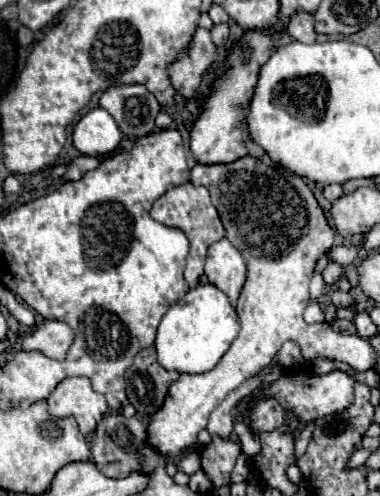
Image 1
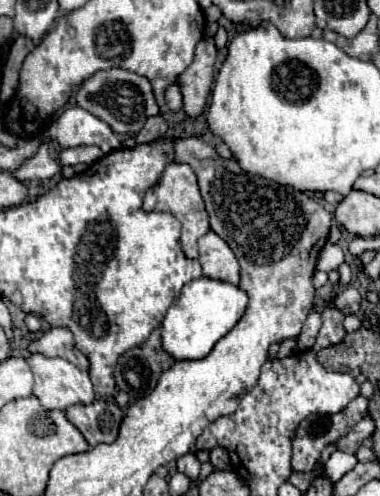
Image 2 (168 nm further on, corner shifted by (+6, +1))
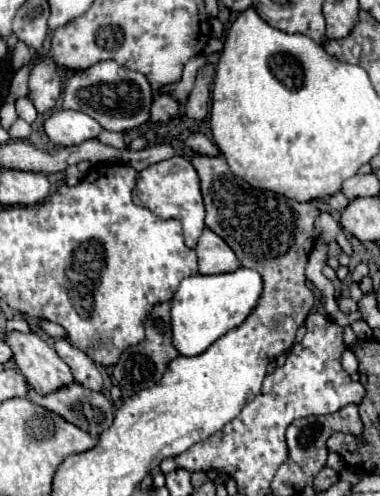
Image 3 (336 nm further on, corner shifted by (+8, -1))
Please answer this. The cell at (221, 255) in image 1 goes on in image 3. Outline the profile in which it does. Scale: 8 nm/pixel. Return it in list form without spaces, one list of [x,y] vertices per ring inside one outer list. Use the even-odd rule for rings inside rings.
[[[208,227],[198,239],[196,255],[198,255],[198,271],[202,275],[214,275],[220,271],[236,271],[236,267],[240,267],[240,261],[234,255],[234,251],[226,245],[222,237],[218,237]]]

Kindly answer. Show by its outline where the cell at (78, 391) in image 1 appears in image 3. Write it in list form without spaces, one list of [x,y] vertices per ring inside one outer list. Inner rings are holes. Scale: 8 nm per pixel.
[[[10,331],[4,341],[14,351],[14,361],[18,363],[20,373],[42,395],[74,381],[70,367],[58,357],[54,347],[50,347],[36,333]]]

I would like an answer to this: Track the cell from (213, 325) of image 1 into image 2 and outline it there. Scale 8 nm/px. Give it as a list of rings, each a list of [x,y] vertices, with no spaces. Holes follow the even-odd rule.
[[[208,277],[194,279],[182,287],[178,301],[168,309],[162,321],[162,349],[176,361],[204,359],[212,347],[238,323],[246,311],[248,297],[240,287]]]

